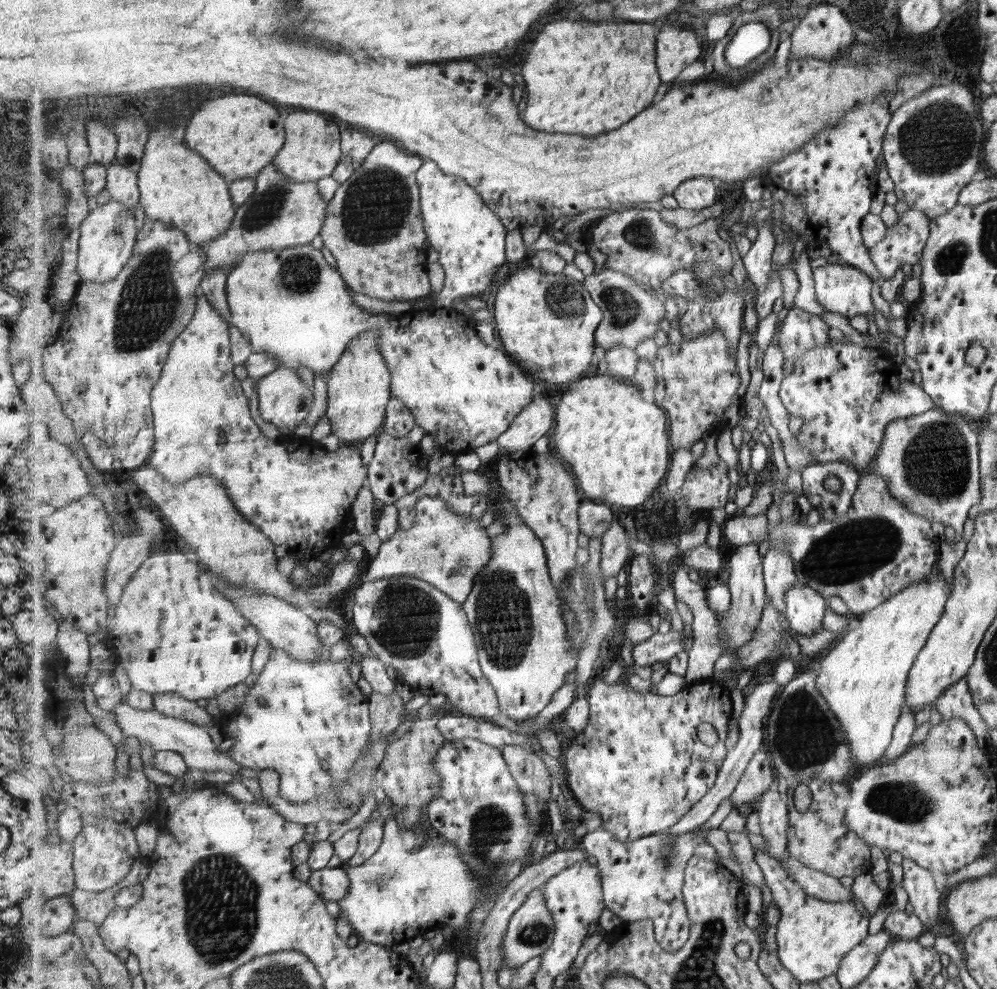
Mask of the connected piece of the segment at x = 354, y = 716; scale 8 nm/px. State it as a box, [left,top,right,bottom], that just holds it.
[224,648,373,805]

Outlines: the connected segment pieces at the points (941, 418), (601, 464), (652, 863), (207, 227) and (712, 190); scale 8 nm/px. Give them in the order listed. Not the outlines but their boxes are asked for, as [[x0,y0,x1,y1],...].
[[865,408,981,534],[549,375,671,506],[583,827,701,952],[138,122,238,247],[673,177,717,210]]

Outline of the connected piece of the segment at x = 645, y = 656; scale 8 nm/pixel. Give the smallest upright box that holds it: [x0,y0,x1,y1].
[634,631,685,668]

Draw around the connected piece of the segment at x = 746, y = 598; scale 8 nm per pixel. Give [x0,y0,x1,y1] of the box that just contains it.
[721,542,768,652]

